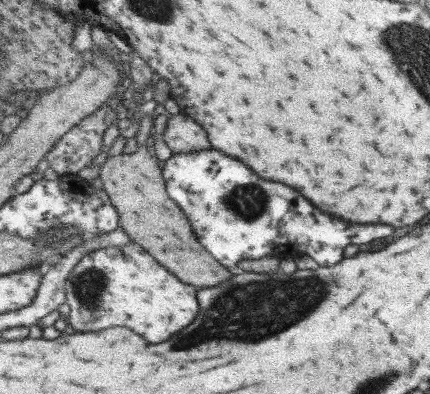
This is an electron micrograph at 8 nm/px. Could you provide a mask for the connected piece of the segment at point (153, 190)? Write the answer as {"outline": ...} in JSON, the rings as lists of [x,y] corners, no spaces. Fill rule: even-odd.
{"outline":[[[148,142],[139,146],[132,154],[118,154],[111,156],[102,165],[98,182],[110,195],[113,205],[120,215],[120,227],[125,230],[133,242],[142,245],[150,254],[157,257],[167,269],[173,269],[177,277],[185,283],[195,283],[197,287],[213,287],[227,281],[235,275],[235,271],[223,267],[223,264],[196,238],[195,229],[184,209],[169,195],[164,178],[163,163],[155,157]]]}

